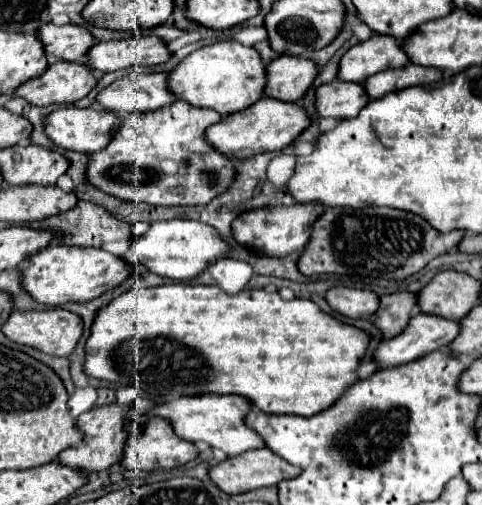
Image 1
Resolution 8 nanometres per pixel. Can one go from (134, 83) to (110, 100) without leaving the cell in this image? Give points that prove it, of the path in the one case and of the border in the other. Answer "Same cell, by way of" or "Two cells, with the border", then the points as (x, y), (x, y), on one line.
Same cell, by way of (124, 97)

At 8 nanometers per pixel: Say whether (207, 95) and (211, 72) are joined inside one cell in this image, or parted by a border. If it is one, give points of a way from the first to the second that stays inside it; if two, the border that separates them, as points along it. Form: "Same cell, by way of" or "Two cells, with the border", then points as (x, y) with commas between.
Same cell, by way of (206, 84)

